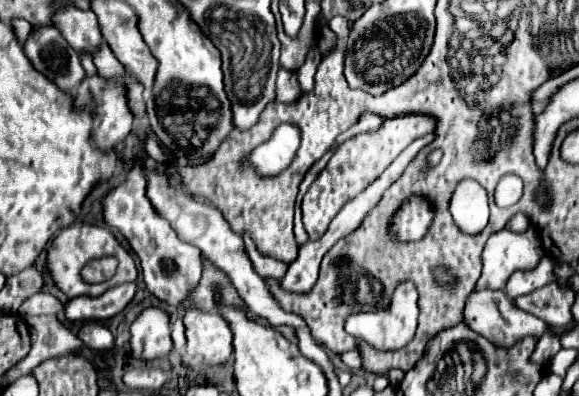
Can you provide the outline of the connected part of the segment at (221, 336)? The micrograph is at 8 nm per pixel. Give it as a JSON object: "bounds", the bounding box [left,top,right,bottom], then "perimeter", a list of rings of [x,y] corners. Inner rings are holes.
{"bounds":[182,309,232,373],"perimeter":[[[196,309],[186,311],[186,355],[182,363],[200,373],[202,369],[220,367],[232,355],[232,333],[228,323],[218,313],[200,313]]]}

